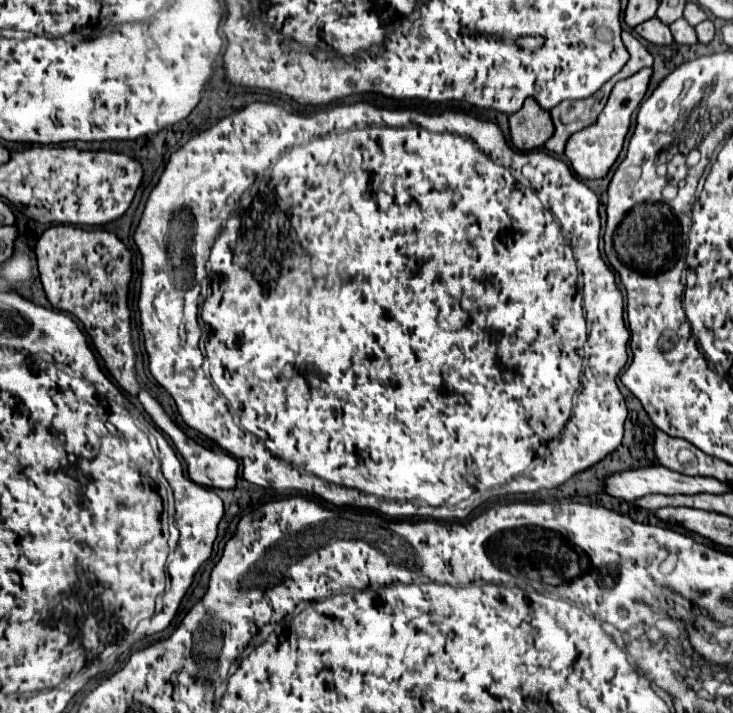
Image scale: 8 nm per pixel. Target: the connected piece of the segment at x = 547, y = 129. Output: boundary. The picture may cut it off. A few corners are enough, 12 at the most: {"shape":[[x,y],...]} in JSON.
{"shape":[[533,98],[510,115],[517,150],[543,148],[553,136],[547,110]]}

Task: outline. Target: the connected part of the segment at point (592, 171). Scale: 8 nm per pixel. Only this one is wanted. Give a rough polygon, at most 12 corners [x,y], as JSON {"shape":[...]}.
{"shape":[[651,68],[613,88],[597,122],[567,140],[583,180],[605,178],[623,150]]}

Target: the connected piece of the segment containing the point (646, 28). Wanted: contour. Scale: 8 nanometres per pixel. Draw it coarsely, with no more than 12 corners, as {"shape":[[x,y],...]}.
{"shape":[[659,18],[639,24],[641,38],[657,46],[673,44],[669,26]]}

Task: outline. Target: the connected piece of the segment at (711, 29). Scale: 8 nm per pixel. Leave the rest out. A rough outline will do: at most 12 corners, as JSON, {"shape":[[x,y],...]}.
{"shape":[[711,20],[695,26],[697,40],[709,44],[715,36]]}

